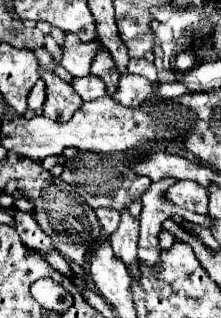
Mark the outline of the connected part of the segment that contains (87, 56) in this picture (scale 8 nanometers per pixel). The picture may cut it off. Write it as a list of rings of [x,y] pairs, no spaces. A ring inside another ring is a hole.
[[[71,35],[71,41],[63,45],[61,65],[73,77],[87,77],[91,73],[91,63],[99,51],[101,51],[99,43],[81,43],[75,35]]]

